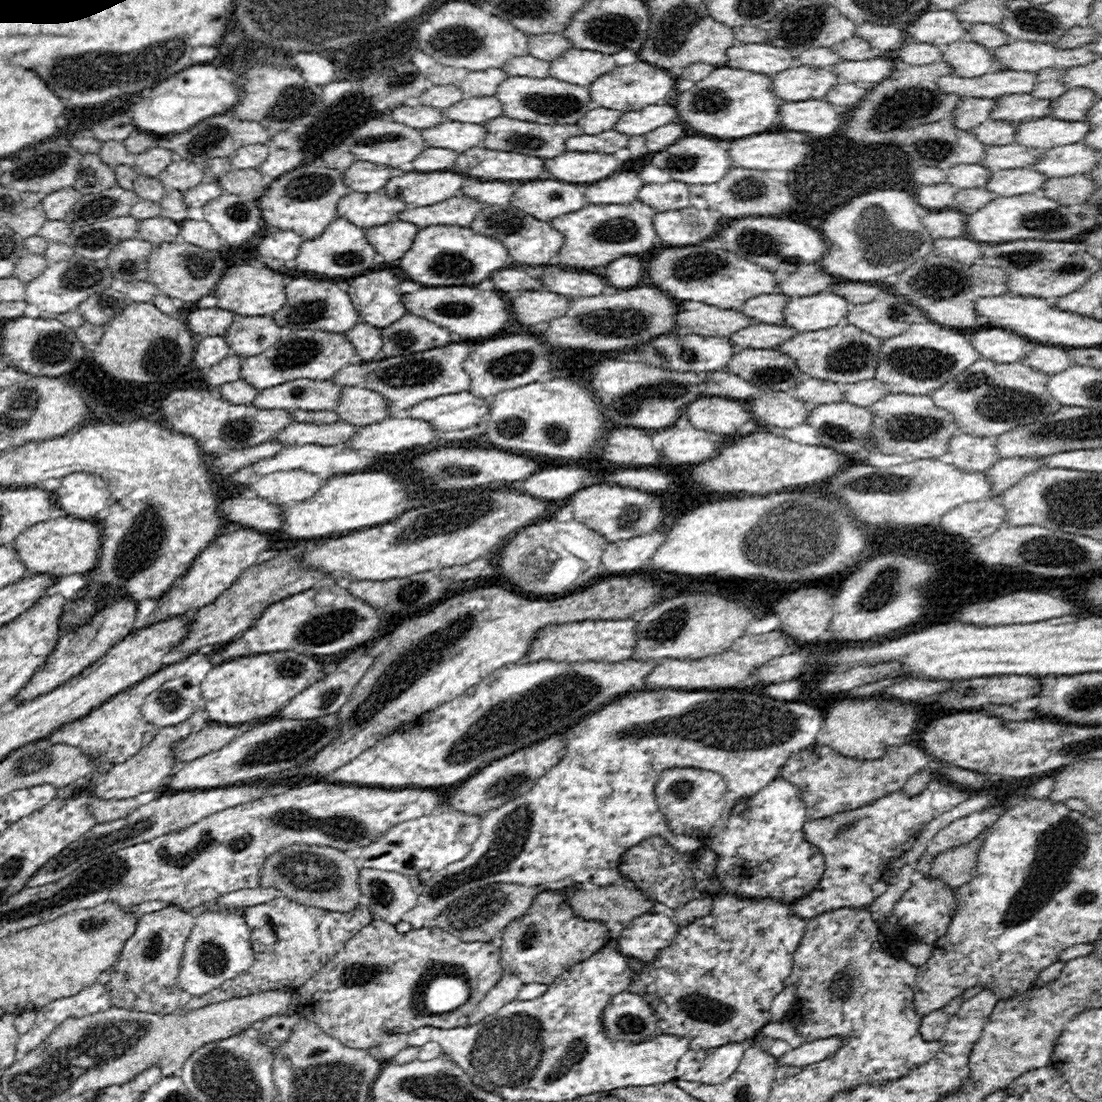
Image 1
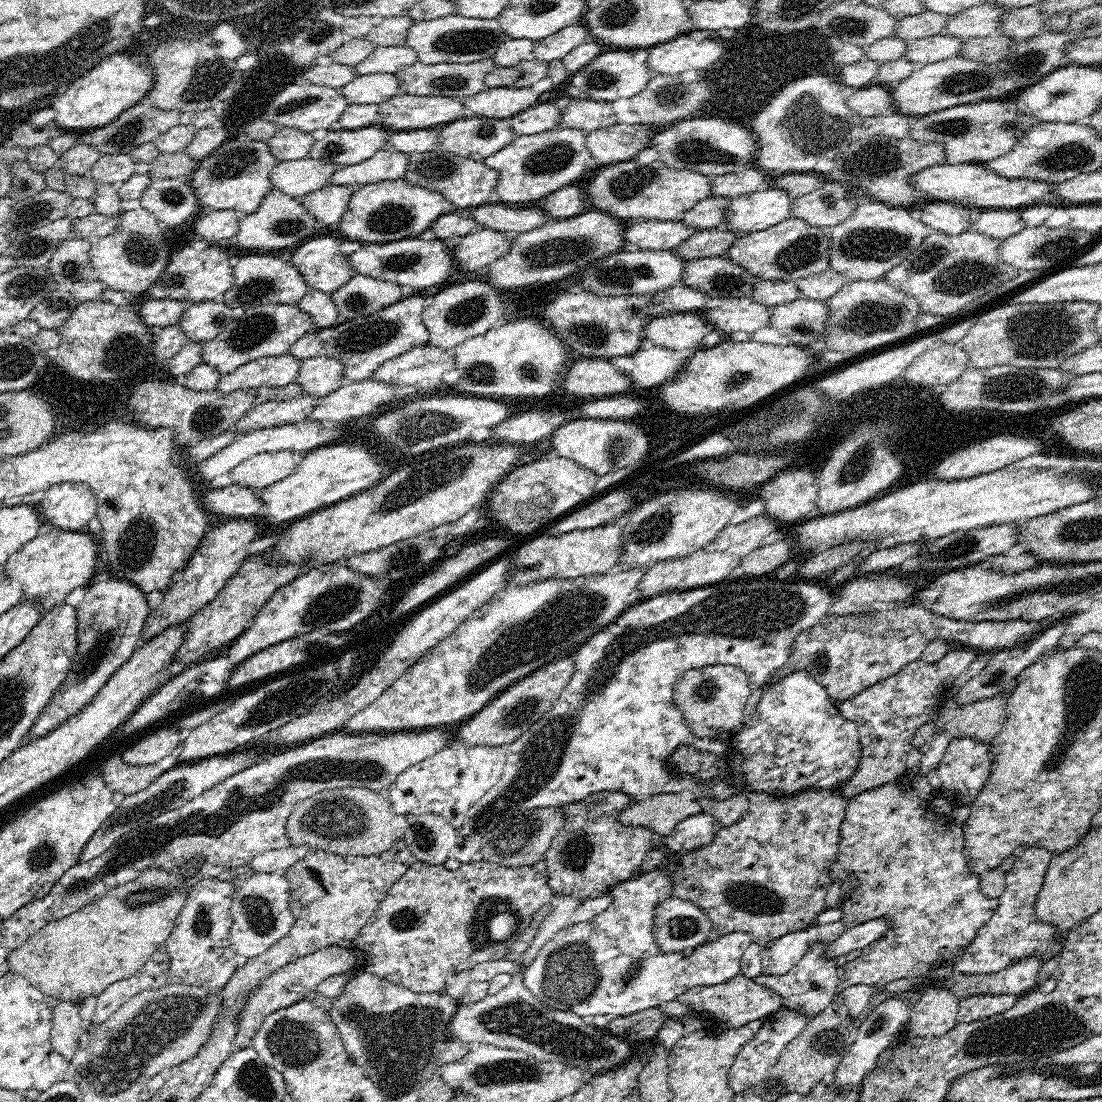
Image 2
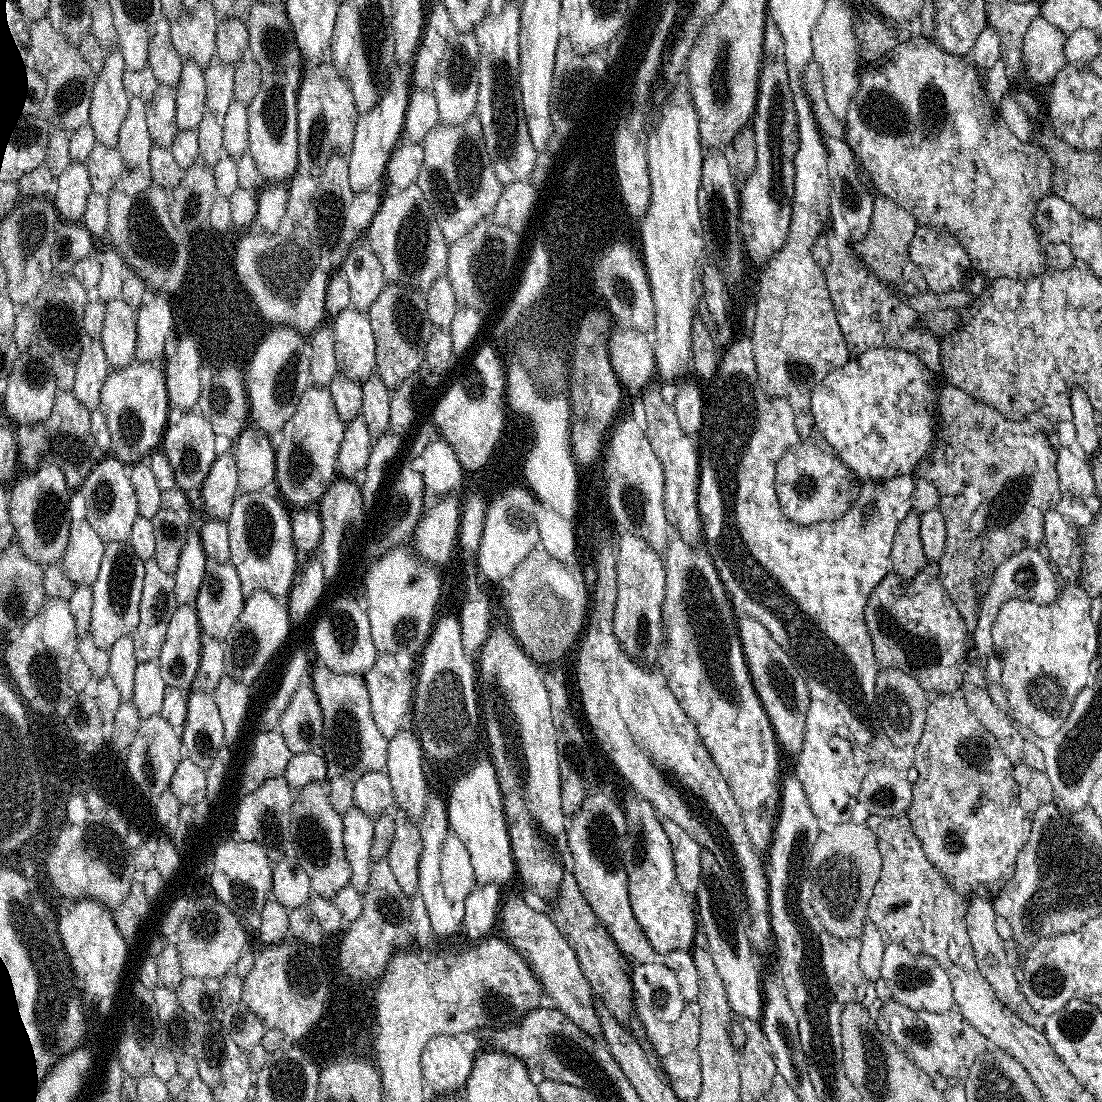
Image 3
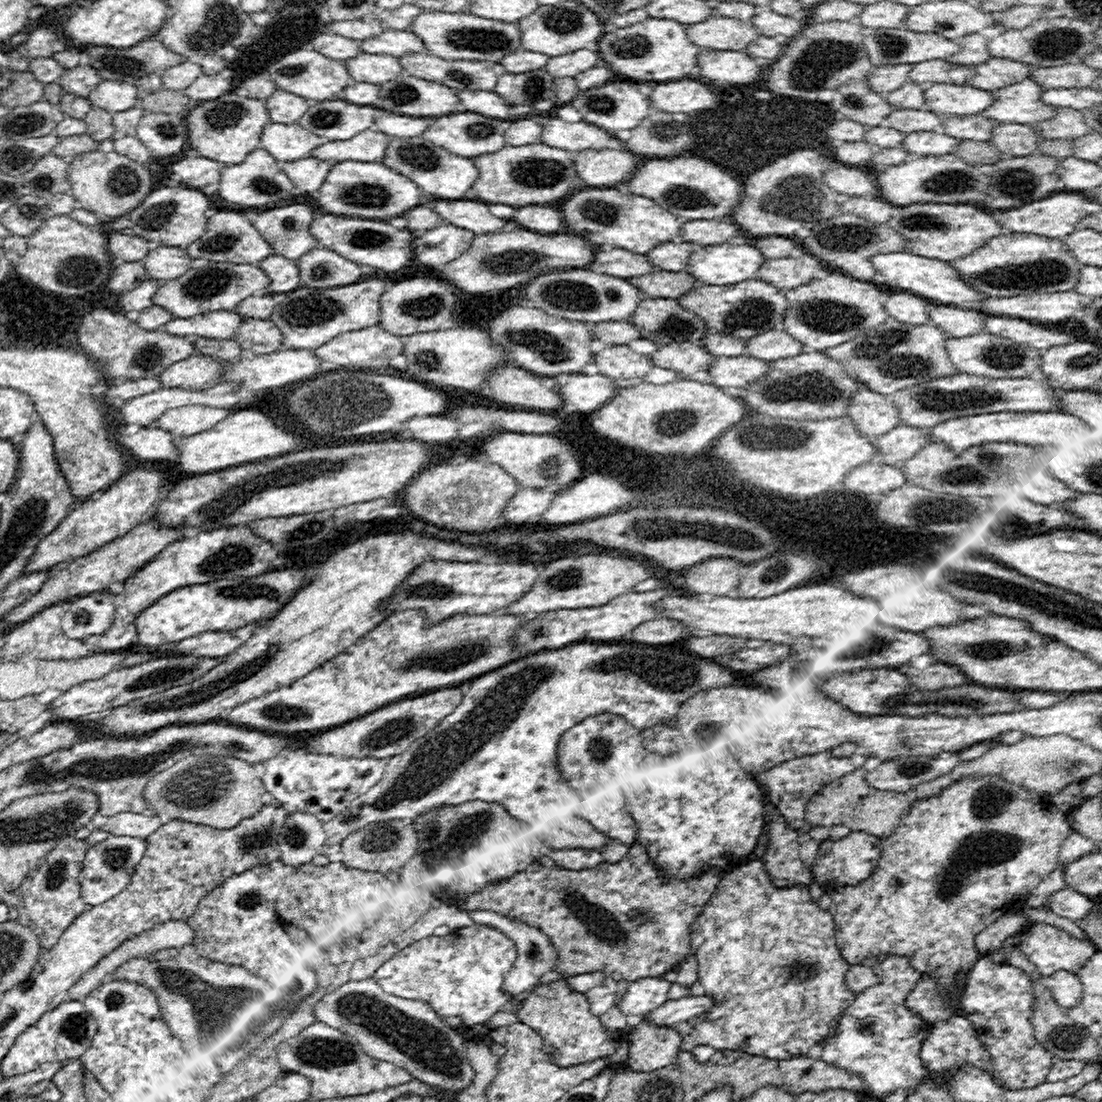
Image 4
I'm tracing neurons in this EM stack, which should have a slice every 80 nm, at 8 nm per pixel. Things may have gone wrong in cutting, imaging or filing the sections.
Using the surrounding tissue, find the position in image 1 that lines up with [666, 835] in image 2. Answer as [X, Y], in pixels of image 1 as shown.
[625, 927]

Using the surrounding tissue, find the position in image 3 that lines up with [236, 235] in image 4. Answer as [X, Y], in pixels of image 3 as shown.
[261, 817]

